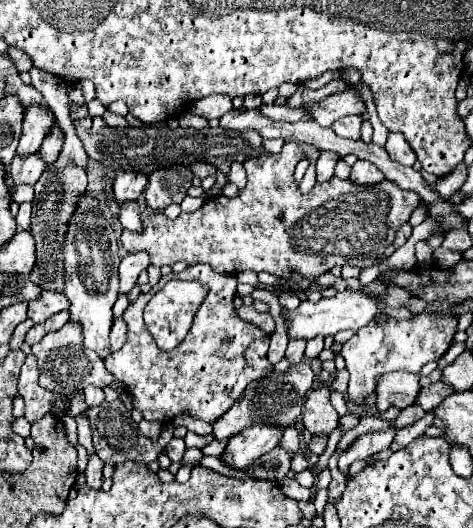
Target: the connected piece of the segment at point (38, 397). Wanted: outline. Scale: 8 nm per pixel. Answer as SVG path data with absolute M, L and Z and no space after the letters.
M30 354L26 356L26 362L22 366L20 372L20 380L18 380L18 392L22 394L26 408L24 408L24 418L28 422L36 422L38 418L42 418L44 414L50 414L50 404L54 400L64 400L62 406L64 410L68 408L68 400L64 396L52 394L48 390L44 390L38 384L38 370L36 370L36 358Z

